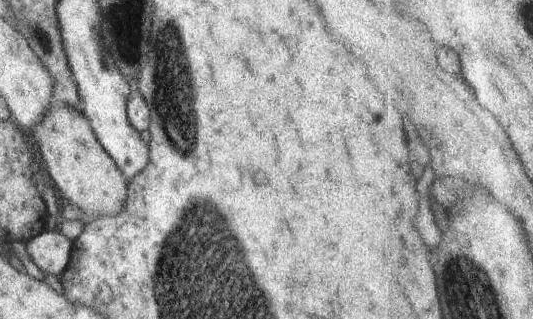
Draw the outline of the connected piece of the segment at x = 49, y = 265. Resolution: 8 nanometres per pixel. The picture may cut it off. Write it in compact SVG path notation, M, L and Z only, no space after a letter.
M47 229L26 242L27 254L41 272L60 277L70 263L73 242L58 230Z

